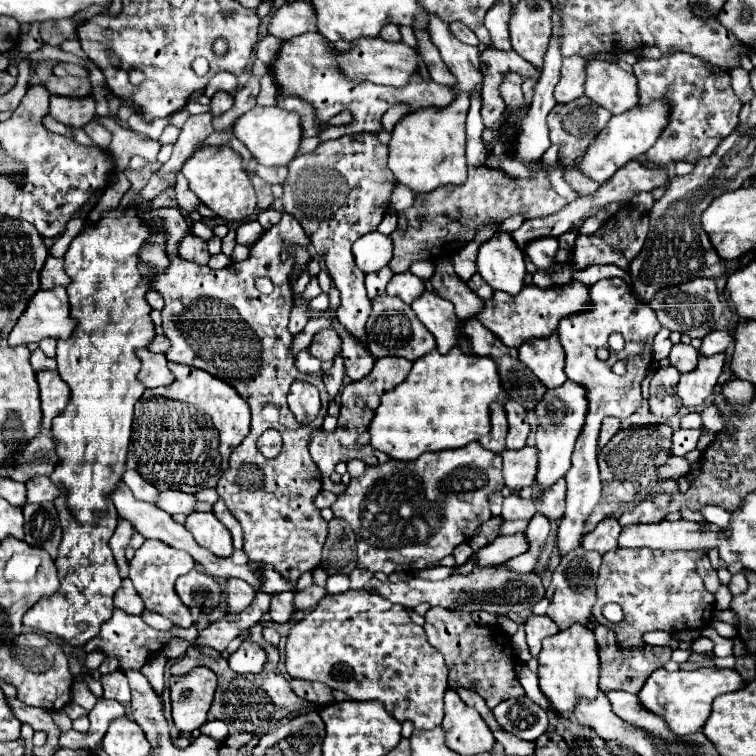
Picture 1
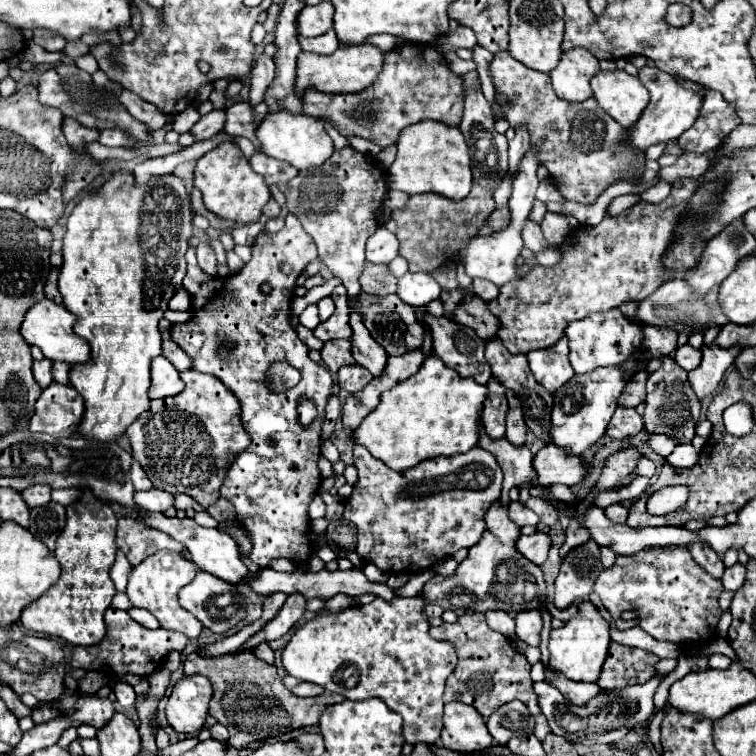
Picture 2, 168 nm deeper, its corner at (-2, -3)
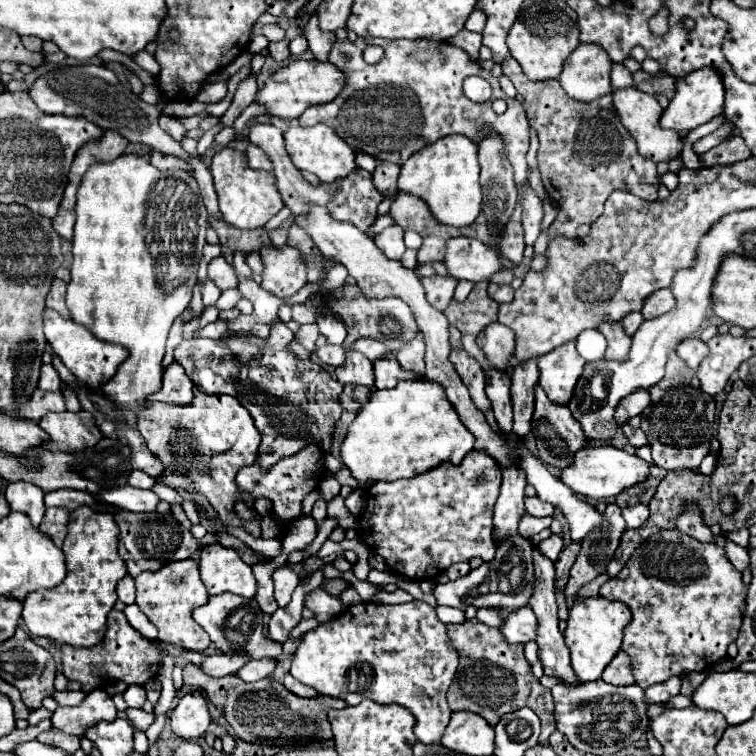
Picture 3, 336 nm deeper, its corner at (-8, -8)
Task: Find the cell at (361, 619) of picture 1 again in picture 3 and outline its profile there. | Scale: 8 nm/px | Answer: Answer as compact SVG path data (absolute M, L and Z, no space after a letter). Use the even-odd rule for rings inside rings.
M421 600L395 606L363 602L303 634L293 654L291 676L319 694L345 700L349 706L365 698L377 704L405 706L417 720L417 740L439 744L451 718L445 694L457 666L459 656L449 644L445 624L437 618L435 608Z

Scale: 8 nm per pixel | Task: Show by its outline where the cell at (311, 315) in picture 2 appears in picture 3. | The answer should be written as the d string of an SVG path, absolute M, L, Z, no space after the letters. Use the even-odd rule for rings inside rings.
M305 324L305 326L301 326L301 328L297 330L295 340L297 340L309 354L313 354L313 352L315 352L315 340L317 340L317 336L319 336L317 324Z

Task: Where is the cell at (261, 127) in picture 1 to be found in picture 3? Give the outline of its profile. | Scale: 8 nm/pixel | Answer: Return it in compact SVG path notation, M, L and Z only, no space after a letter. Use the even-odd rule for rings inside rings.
M315 124L311 128L303 128L303 126L291 126L285 134L285 146L287 146L287 152L289 156L293 158L293 164L299 168L299 170L305 170L305 172L311 172L315 174L323 184L333 184L335 180L341 180L345 178L349 172L357 170L359 166L355 164L355 150L345 142L341 140L333 128L325 126L325 124Z

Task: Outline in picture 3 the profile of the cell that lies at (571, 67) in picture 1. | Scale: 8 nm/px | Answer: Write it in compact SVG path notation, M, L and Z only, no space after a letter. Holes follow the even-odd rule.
M579 44L563 64L559 82L563 90L581 102L611 94L611 60L599 44Z

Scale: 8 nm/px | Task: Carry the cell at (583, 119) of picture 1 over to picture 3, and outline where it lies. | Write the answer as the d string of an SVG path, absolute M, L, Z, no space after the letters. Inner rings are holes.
M511 56L501 62L501 68L521 94L529 126L535 128L539 136L539 172L547 196L559 208L547 232L549 240L553 236L575 238L581 224L593 224L601 216L603 204L613 190L629 190L647 202L657 200L657 164L637 152L635 140L621 124L611 96L601 96L593 102L573 100L565 94L559 80L531 82L521 74L521 66Z

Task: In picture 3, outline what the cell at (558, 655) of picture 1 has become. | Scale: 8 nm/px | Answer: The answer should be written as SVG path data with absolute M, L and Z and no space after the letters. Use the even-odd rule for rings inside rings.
M603 596L577 600L573 608L569 610L567 630L565 630L565 642L571 650L571 664L581 682L599 680L605 666L613 660L613 656L621 648L623 628L629 624L631 612L627 604L621 604L619 600L605 600Z

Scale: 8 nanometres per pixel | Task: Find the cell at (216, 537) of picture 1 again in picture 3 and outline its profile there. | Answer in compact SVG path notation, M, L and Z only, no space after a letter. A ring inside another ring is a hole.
M211 544L201 548L199 561L201 580L211 596L217 594L237 594L253 598L257 584L249 564L245 564L233 548L223 548L221 544Z

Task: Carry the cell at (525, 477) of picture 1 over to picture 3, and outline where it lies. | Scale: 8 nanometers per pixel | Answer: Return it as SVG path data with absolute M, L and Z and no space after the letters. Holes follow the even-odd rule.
M599 446L599 448L583 448L575 454L575 464L565 468L561 474L561 482L569 484L573 492L593 498L593 500L603 500L621 494L625 488L641 484L649 478L649 462L641 460L639 456L631 456L629 452L615 448L615 446Z

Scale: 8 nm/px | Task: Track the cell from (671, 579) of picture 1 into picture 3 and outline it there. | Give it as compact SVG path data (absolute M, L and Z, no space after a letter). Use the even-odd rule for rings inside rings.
M673 528L673 532L659 532L645 540L645 544L631 554L625 568L601 586L599 594L609 600L621 600L631 608L633 620L625 628L621 650L631 658L635 684L649 688L671 676L709 670L715 662L727 658L727 646L735 642L741 628L747 586L741 580L741 572L729 564L723 546L703 544Z

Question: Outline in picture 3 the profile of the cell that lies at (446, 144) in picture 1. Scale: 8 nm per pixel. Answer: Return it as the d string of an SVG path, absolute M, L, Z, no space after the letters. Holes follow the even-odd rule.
M451 134L435 144L425 146L415 156L411 156L399 176L399 190L413 194L429 206L435 220L449 226L469 226L481 212L481 184L479 184L479 162L477 162L477 144L467 136Z

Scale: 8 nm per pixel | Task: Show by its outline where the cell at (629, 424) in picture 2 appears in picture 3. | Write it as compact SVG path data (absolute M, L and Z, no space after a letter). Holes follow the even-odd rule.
M623 424L621 430L625 432L625 436L627 436L627 440L629 440L631 446L639 448L639 446L645 446L645 444L647 444L647 438L645 438L645 434L643 434L641 428L633 428L633 426L629 426L629 424Z

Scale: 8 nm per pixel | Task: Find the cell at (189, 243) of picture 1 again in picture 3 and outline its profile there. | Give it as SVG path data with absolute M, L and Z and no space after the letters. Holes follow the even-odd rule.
M223 256L213 258L209 262L209 278L217 284L219 290L229 290L229 288L237 288L239 286L239 280L235 276L233 266Z

